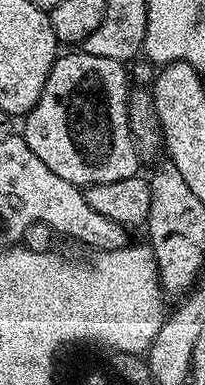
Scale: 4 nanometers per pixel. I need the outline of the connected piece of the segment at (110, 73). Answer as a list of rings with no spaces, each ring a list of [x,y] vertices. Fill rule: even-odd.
[[[81,49],[72,51],[75,51],[72,55],[60,54],[51,66],[37,105],[33,105],[31,112],[22,120],[21,138],[33,153],[37,153],[37,157],[41,157],[41,161],[45,161],[45,165],[49,165],[49,169],[53,169],[53,173],[57,173],[57,177],[77,188],[134,179],[140,174],[141,164],[134,153],[127,116],[128,68],[117,61],[109,61],[109,57],[93,57]]]

